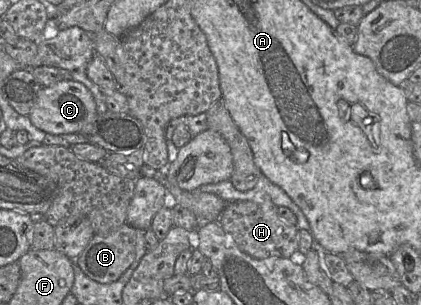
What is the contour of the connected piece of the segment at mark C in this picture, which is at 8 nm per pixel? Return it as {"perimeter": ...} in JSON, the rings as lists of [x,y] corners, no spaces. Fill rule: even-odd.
{"perimeter":[[[73,79],[59,81],[43,87],[38,94],[34,107],[28,115],[32,124],[47,134],[84,134],[97,118],[96,104],[90,90]]]}

